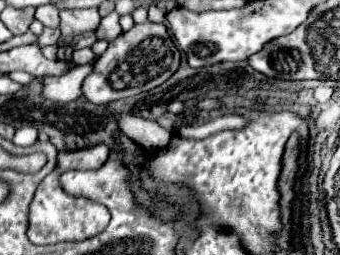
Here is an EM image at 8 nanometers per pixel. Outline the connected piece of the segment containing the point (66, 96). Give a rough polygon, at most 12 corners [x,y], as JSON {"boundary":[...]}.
{"boundary":[[92,65],[40,79],[42,97],[72,103],[82,95],[82,81]]}

